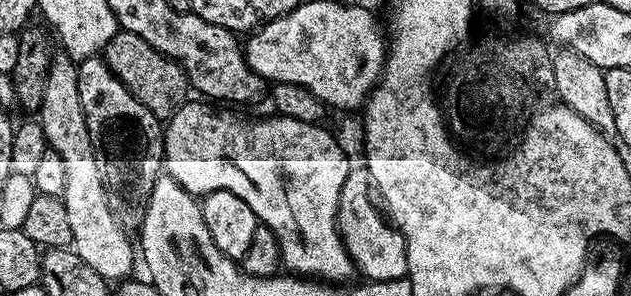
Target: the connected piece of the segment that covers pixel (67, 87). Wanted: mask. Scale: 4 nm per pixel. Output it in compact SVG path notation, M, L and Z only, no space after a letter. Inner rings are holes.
M65 52L53 55L48 72L48 80L44 84L44 100L40 111L40 123L43 128L46 144L49 149L64 160L66 182L61 199L64 208L68 208L68 224L72 227L72 248L90 265L95 272L107 280L126 280L131 277L136 262L136 246L130 243L131 235L112 216L112 208L108 208L108 199L104 197L104 183L100 181L100 171L96 169L96 156L92 153L92 140L88 132L88 124L84 120L84 108L80 108L80 88L78 87L78 68Z

